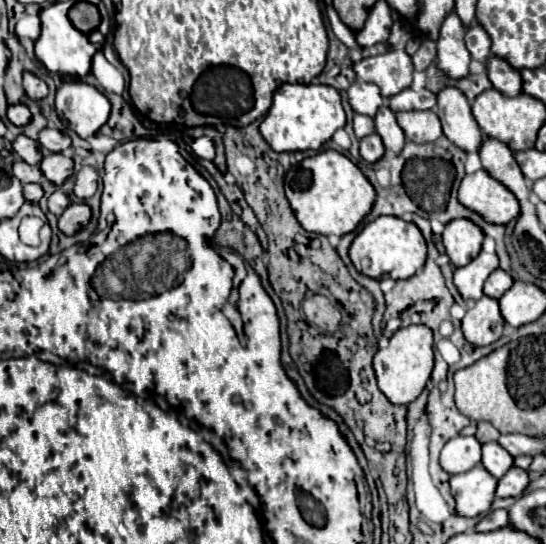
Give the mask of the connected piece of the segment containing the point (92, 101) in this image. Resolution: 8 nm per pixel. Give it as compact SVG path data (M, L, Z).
M64 82L56 92L56 112L80 138L90 138L106 124L110 102L86 82Z

